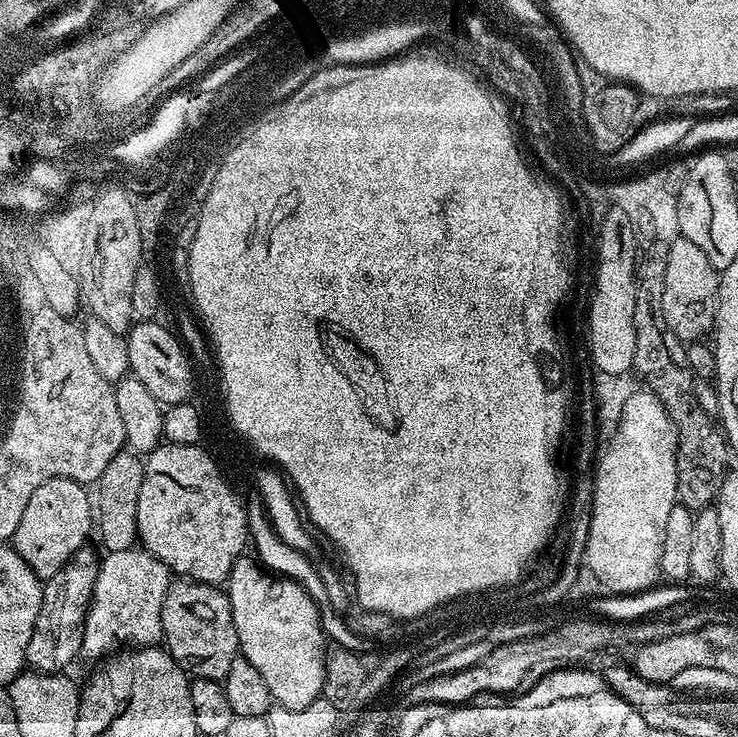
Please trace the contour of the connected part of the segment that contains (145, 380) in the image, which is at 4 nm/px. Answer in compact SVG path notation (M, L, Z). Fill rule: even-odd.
M139 321L133 323L126 333L131 375L135 376L161 406L183 404L189 399L194 383L194 368L189 353L179 344L177 335L168 336L169 330L154 326L154 322ZM192 367L192 368L191 368Z

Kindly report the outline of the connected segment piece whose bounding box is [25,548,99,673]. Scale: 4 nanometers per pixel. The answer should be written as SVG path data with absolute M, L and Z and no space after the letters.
M83 548L58 574L45 579L42 586L42 606L39 607L38 616L35 618L30 642L27 643L25 663L31 669L40 673L61 673L80 656L85 616L92 600L98 568L98 556L95 556L90 548Z

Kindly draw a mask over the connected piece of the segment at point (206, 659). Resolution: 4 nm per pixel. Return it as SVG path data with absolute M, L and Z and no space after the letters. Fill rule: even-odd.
M195 582L169 583L158 623L164 631L163 647L189 677L222 682L226 674L230 674L230 666L238 658L240 643L234 630L228 594L223 587Z

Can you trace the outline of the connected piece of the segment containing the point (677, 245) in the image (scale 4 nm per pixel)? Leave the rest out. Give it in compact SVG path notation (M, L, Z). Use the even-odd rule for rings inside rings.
M681 235L675 239L669 242L668 253L662 256L666 272L661 286L661 321L671 335L673 332L683 342L700 342L705 339L704 332L711 333L716 327L720 272L694 242Z

